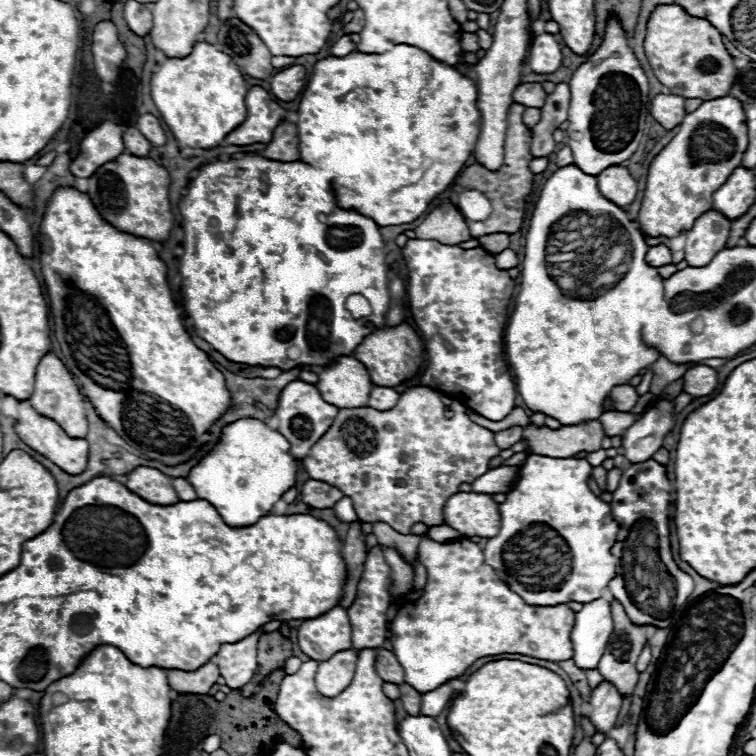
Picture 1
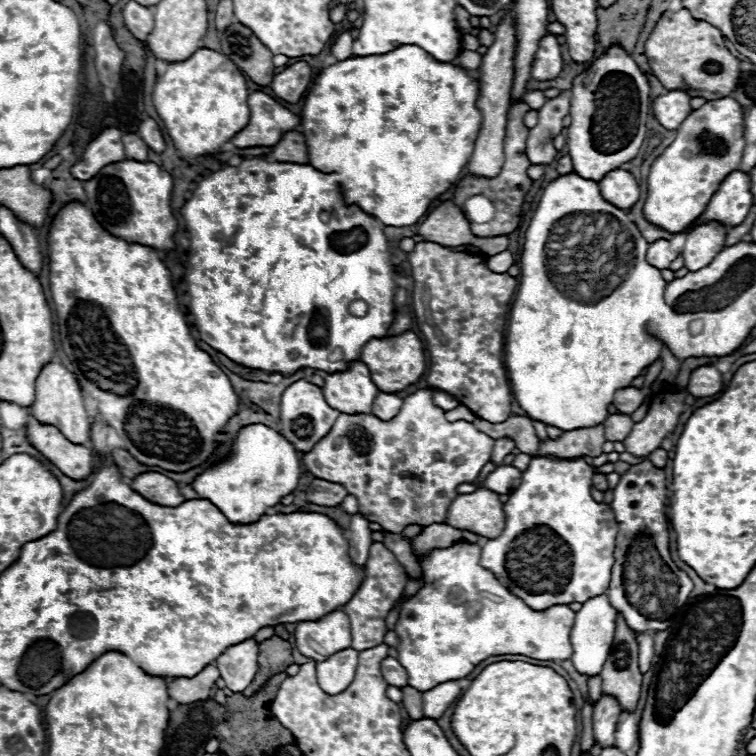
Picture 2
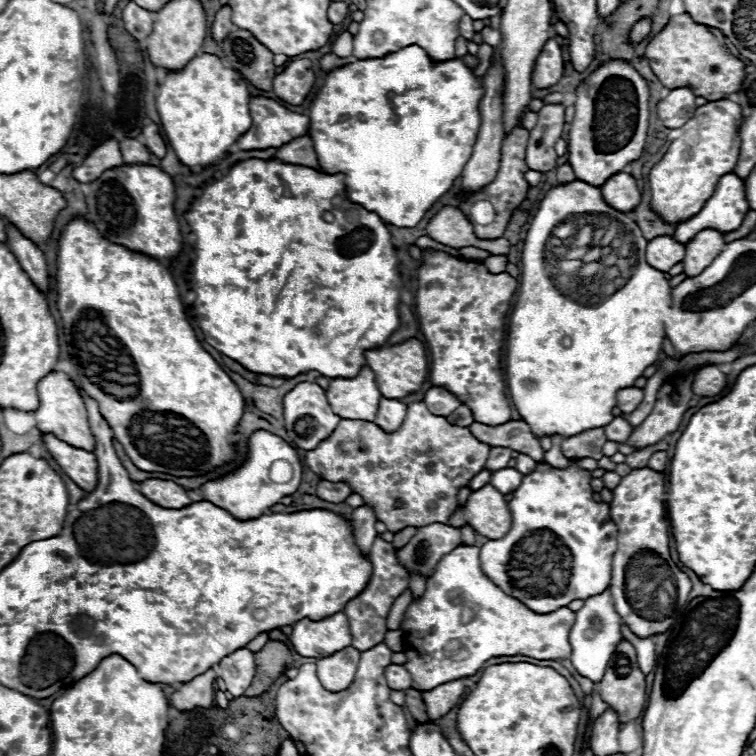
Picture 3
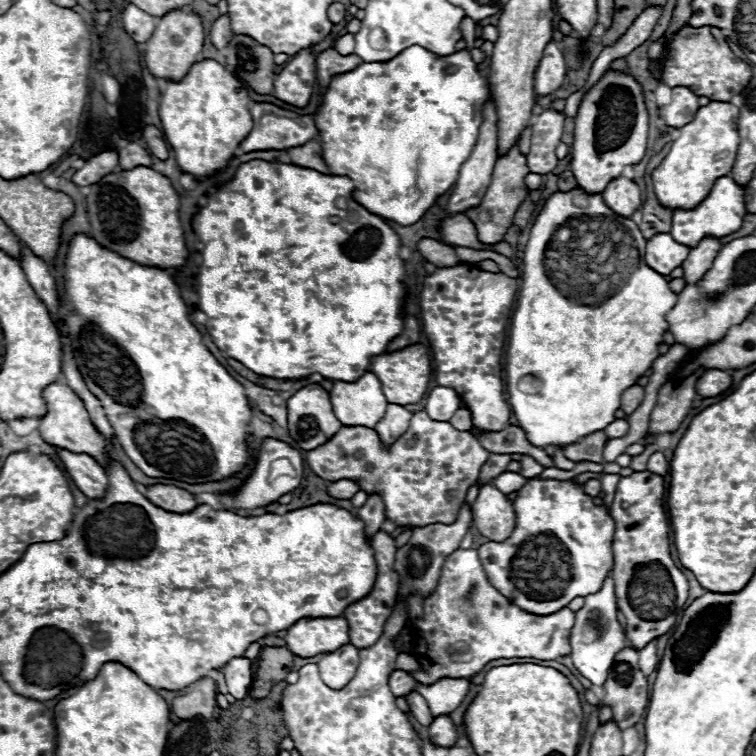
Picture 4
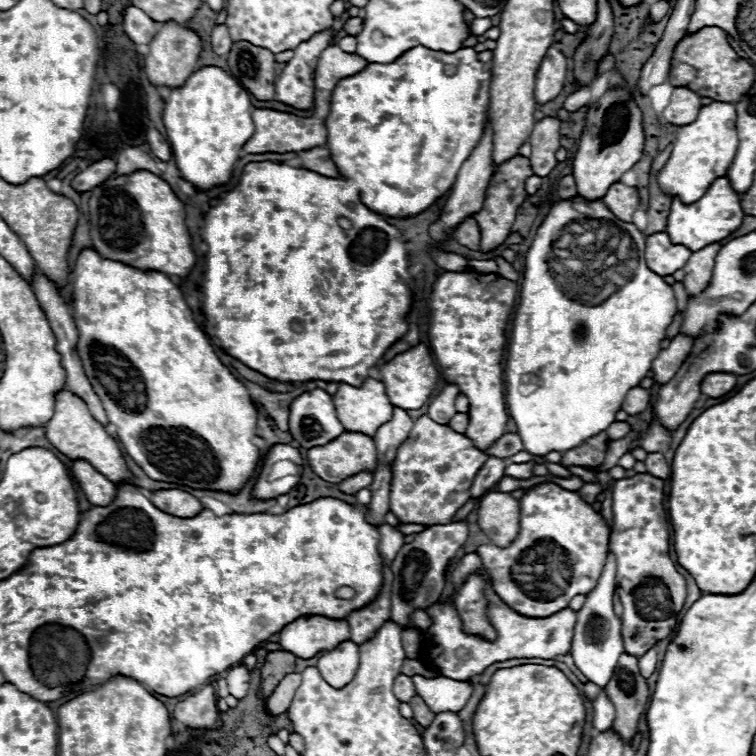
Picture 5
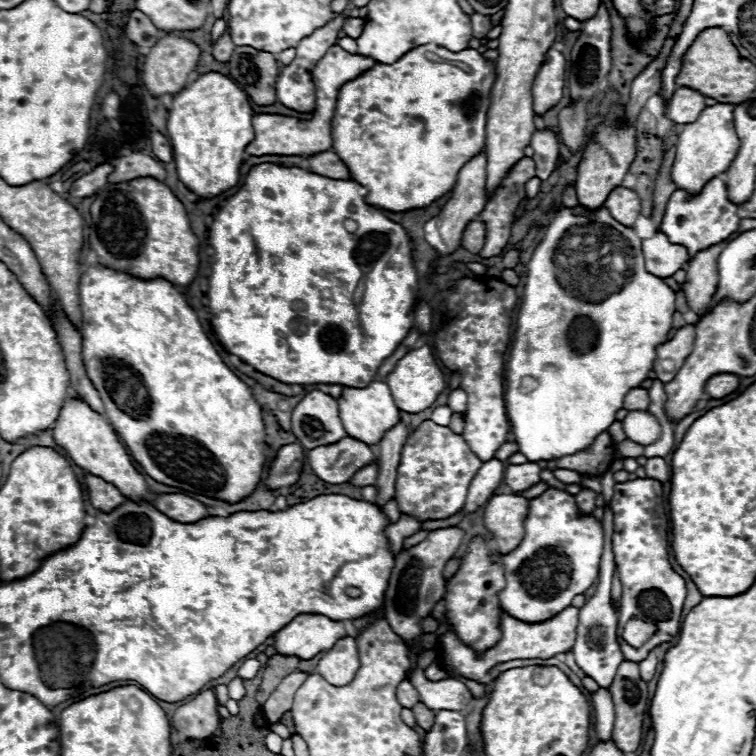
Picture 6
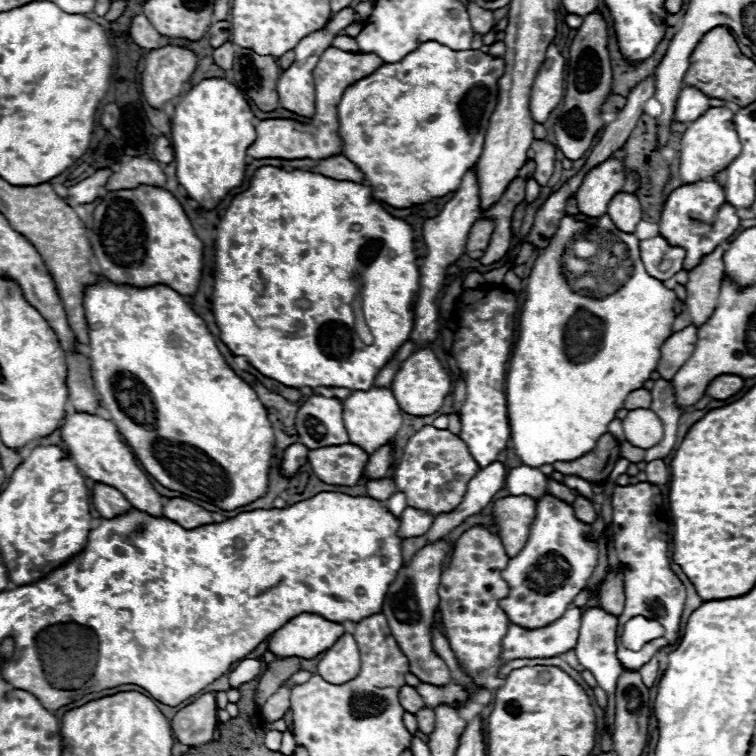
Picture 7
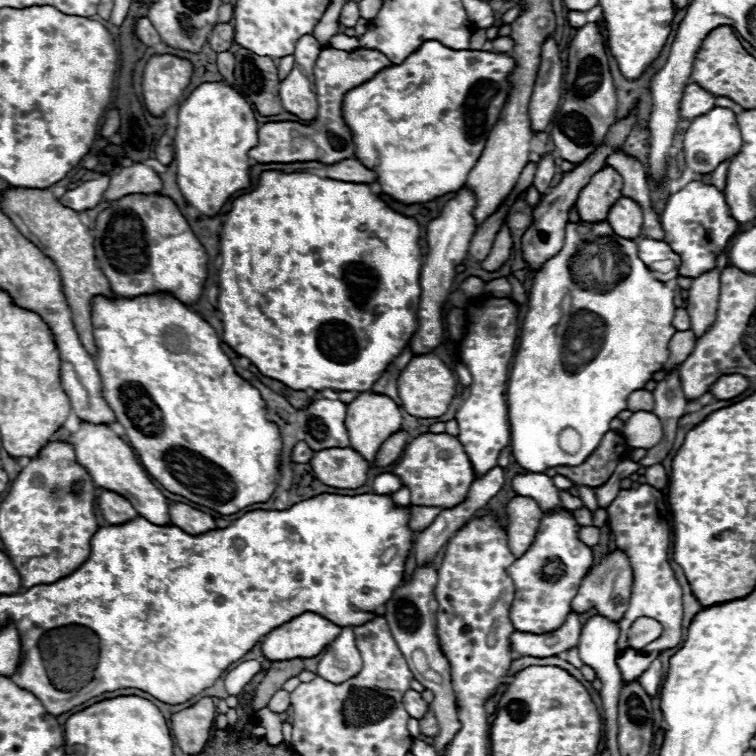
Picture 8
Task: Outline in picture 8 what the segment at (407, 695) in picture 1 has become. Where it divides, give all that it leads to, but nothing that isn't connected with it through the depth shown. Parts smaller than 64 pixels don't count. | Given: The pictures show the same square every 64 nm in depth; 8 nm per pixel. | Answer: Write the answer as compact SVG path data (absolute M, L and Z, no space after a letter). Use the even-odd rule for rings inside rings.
M428 712L428 716L424 716L424 718L420 718L420 732L430 738L438 736L438 722L432 712Z

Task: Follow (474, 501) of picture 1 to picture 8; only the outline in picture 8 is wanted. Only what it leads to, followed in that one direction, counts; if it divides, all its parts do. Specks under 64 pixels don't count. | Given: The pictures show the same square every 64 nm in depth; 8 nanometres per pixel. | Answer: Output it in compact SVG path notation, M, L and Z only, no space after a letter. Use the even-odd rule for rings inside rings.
M516 496L514 500L510 500L506 512L508 512L508 526L506 526L508 546L512 548L512 554L520 558L532 546L544 512L532 498L524 496Z

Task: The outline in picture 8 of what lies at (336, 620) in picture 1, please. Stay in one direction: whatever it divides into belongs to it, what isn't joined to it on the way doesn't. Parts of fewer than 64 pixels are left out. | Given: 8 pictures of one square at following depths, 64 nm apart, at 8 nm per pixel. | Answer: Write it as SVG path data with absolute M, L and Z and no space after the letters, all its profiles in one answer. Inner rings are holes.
M304 612L274 628L260 640L262 656L270 662L292 660L296 656L312 658L320 654L340 634L340 630L340 626L332 624L320 614Z

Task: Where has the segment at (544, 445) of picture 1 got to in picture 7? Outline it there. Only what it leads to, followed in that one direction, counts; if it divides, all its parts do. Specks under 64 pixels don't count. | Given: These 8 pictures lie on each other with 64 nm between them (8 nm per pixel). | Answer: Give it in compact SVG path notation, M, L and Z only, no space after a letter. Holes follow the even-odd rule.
M606 432L604 436L600 436L592 452L584 454L580 460L572 460L572 464L564 462L554 464L554 470L566 476L578 476L592 484L600 484L608 480L608 474L612 472L618 460L620 460L620 442Z

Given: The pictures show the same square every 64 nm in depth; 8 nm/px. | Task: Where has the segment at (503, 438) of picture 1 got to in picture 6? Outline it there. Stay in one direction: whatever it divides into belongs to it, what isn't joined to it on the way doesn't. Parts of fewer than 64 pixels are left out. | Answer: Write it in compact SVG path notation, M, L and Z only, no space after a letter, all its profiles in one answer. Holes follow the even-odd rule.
M496 458L484 462L480 472L476 472L476 476L470 480L468 496L466 496L466 502L460 510L464 514L470 514L476 508L484 506L492 498L494 490L502 484L502 480L504 480L504 464Z

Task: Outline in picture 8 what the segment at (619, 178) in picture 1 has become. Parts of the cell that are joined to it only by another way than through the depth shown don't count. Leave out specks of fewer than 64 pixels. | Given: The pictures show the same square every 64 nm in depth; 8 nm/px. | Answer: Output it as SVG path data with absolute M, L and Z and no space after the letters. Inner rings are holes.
M622 196L612 206L608 214L608 224L612 226L612 232L616 236L626 238L626 240L636 240L642 228L642 210L634 200Z

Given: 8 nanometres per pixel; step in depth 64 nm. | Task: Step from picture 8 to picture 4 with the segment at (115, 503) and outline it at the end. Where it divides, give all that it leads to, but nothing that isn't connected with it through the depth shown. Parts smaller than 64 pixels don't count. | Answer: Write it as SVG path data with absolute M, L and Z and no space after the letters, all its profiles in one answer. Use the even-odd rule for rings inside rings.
M58 450L66 472L76 482L76 486L90 498L102 500L108 490L108 476L88 454L72 454L68 450Z

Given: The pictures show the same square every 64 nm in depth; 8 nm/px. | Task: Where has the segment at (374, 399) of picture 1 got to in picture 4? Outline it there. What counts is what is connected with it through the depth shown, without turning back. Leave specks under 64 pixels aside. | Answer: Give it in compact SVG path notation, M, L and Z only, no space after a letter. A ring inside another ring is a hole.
M388 404L384 420L380 420L376 424L376 432L378 432L378 438L384 448L390 448L392 442L396 442L408 430L410 418L412 418L412 414L404 406Z

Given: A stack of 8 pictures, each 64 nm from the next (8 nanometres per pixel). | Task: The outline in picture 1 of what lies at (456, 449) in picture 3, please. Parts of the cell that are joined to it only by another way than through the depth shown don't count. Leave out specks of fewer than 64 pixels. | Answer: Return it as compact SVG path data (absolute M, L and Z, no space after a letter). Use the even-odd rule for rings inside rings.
M414 386L414 388L408 388L404 394L400 394L400 400L396 404L396 408L388 410L388 412L376 412L374 408L340 408L338 410L338 416L336 420L332 422L332 428L328 428L328 432L310 448L310 454L302 460L302 466L304 470L308 472L310 478L314 480L324 480L326 484L332 484L336 488L340 488L346 496L352 498L354 502L354 508L356 508L356 514L362 522L384 522L388 524L390 528L394 528L396 532L400 534L410 534L410 526L416 524L416 522L422 522L426 526L440 526L444 524L444 504L450 496L454 496L458 492L458 486L462 482L468 482L472 484L476 478L480 478L482 474L488 472L488 462L498 456L498 448L496 448L496 442L494 442L494 434L478 424L474 424L468 416L466 416L466 406L460 404L458 400L454 400L449 406L449 409L455 413L454 418L446 418L444 416L444 410L446 406L440 402L440 394L428 386Z

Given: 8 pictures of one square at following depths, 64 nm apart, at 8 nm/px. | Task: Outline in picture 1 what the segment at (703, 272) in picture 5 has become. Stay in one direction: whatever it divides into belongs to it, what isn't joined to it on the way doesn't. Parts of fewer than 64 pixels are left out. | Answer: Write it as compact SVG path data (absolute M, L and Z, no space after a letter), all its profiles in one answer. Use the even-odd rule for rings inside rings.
M714 210L704 212L694 226L686 232L686 246L684 246L684 260L692 268L700 268L716 256L716 252L724 250L730 234L730 222Z

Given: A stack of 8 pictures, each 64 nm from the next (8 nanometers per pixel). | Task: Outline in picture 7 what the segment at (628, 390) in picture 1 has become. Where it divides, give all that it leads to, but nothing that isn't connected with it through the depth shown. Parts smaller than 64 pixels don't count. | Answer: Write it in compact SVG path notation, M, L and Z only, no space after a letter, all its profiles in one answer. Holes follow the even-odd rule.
M638 388L636 392L630 392L626 402L624 402L624 408L626 410L636 410L636 408L650 408L652 404L652 396L648 390L644 388Z

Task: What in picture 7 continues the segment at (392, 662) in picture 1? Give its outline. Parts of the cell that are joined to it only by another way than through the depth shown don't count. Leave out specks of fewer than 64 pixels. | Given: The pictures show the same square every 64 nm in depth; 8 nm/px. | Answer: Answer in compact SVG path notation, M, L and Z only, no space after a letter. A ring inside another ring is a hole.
M404 686L404 688L400 690L400 704L402 704L402 708L404 708L406 712L410 712L410 714L416 714L418 710L426 708L424 700L422 700L420 694L416 692L416 688L412 688L412 686Z

